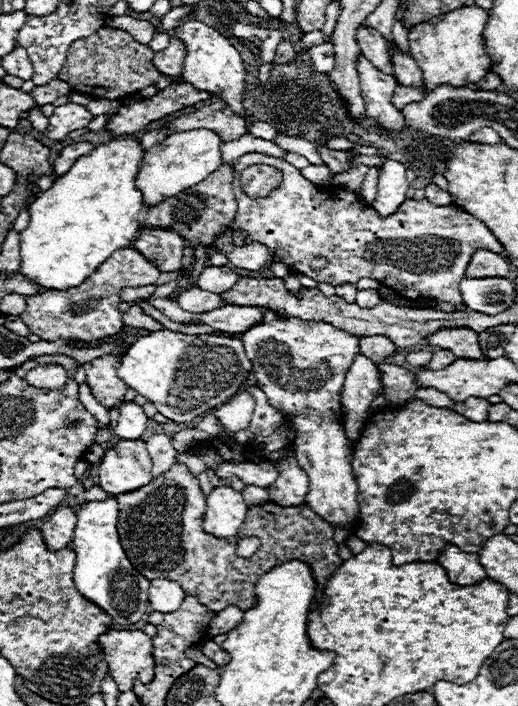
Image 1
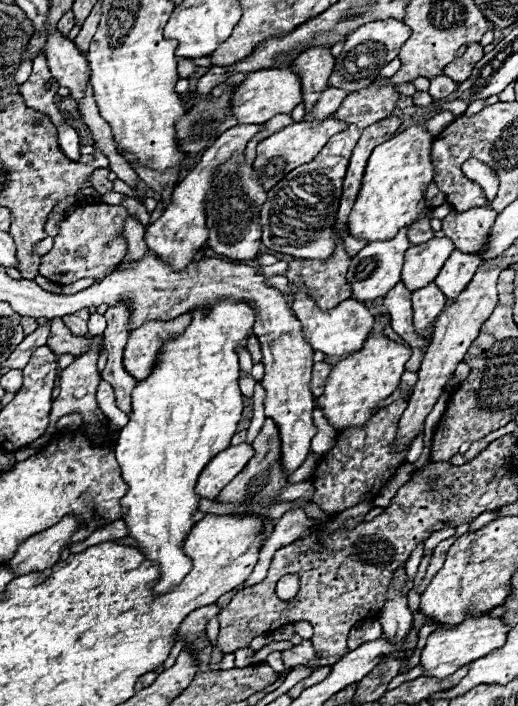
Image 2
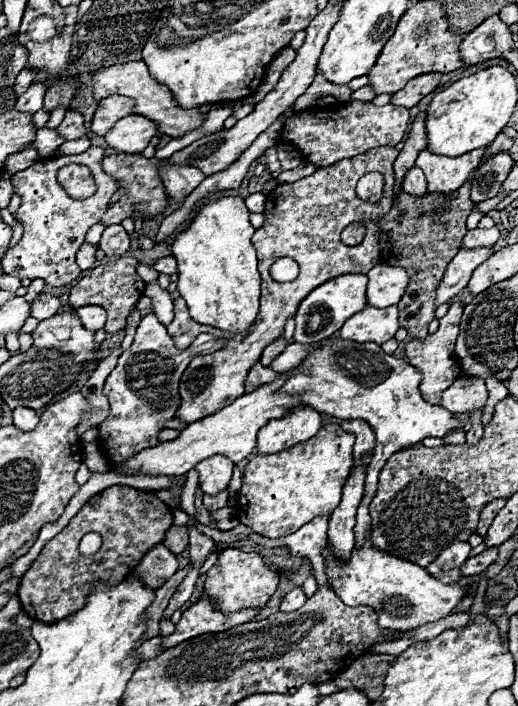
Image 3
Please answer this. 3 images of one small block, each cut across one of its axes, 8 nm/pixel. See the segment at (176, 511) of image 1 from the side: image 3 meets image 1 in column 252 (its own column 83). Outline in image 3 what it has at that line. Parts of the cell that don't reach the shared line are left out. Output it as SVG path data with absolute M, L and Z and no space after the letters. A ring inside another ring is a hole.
M110 486L92 496L86 506L42 548L30 570L22 576L18 598L24 612L38 622L56 622L84 608L88 590L102 580L118 584L140 564L142 556L164 540L166 528L172 524L172 510L150 492L140 492L128 486ZM88 532L102 536L102 548L94 556L82 556L78 550L80 538Z

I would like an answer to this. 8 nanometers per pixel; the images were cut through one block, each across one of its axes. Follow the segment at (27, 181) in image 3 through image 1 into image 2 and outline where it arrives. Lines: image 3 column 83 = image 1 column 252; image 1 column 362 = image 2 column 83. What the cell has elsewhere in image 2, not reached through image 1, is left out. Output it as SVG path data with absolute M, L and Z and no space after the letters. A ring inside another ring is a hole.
M80 204L74 214L70 214L62 224L60 224L60 234L54 236L54 248L42 256L42 266L40 274L56 284L72 284L80 278L104 278L106 272L110 272L124 256L126 256L126 238L122 236L122 228L126 222L128 210L124 206L110 206L110 204Z

